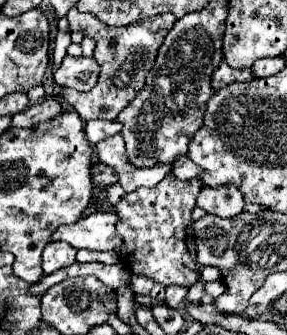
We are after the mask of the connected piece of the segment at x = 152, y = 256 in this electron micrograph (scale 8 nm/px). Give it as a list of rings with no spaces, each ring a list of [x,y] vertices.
[[[167,175],[165,181],[155,187],[137,187],[115,205],[115,213],[119,217],[115,227],[117,235],[123,239],[119,261],[131,273],[145,275],[165,287],[191,287],[199,281],[197,263],[187,251],[187,227],[193,221],[191,211],[201,187],[201,181],[179,181],[173,175]]]

